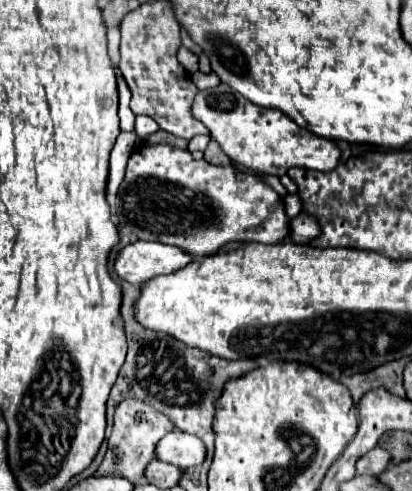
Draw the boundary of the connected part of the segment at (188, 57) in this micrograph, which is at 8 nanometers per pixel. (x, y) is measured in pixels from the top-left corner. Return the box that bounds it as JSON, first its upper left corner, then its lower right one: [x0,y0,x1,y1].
[178,46,198,74]

